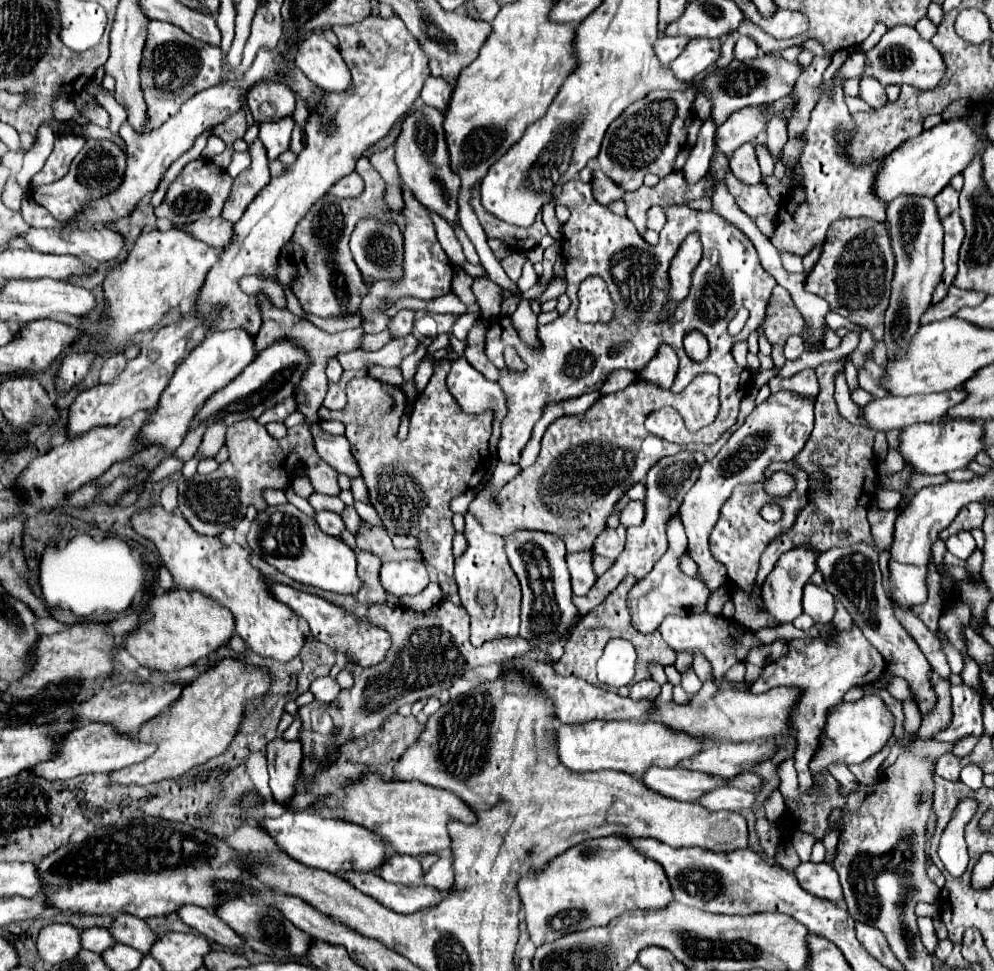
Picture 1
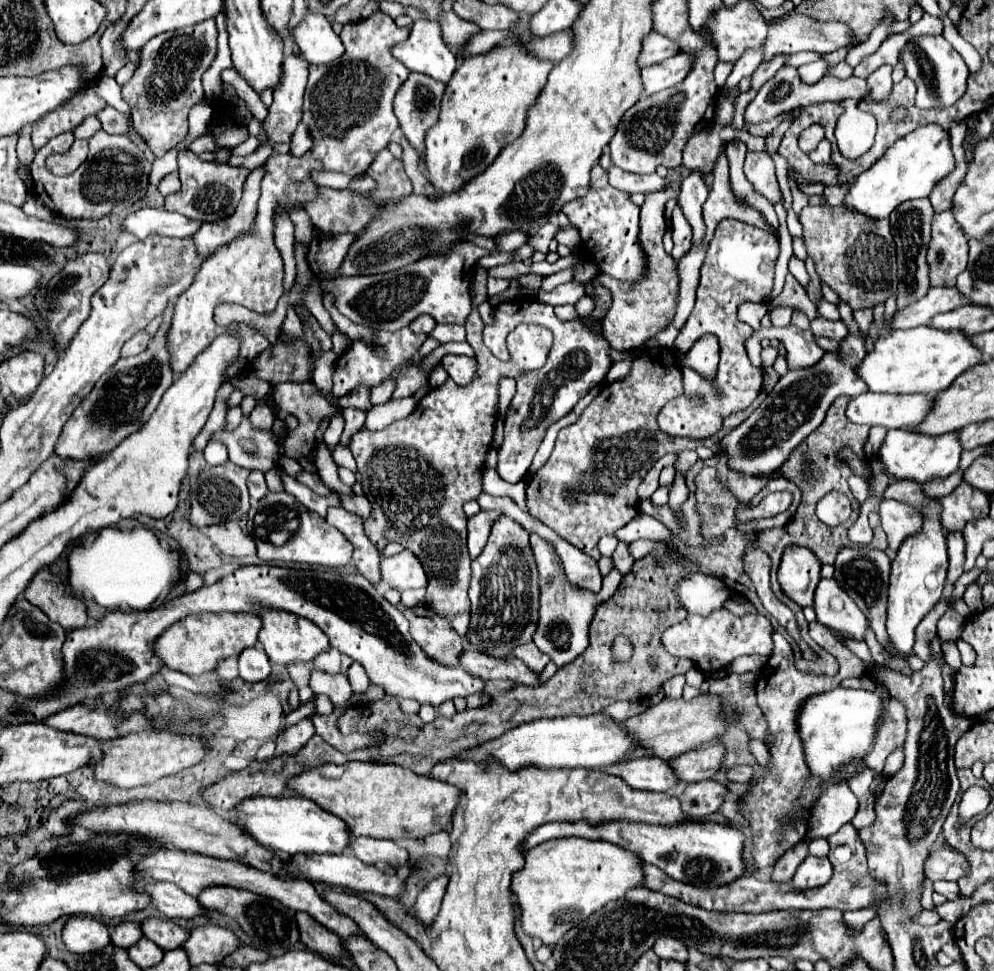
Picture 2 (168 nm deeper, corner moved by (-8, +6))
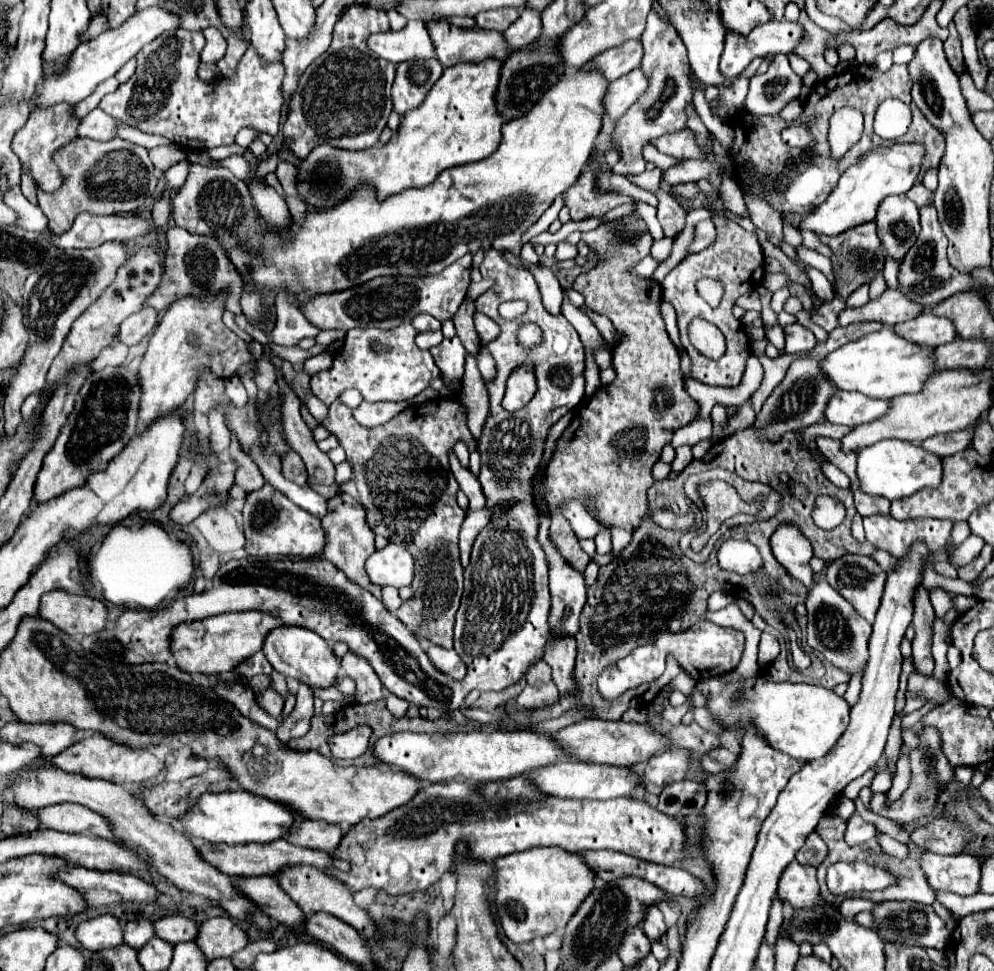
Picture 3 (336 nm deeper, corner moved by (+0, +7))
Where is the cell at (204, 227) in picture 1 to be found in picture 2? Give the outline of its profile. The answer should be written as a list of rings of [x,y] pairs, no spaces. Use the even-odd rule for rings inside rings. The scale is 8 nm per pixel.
[[[143,208],[135,214],[129,214],[125,224],[129,232],[133,232],[137,238],[147,238],[149,234],[161,234],[161,236],[193,236],[195,230],[199,230],[201,222],[189,220],[181,214],[173,214],[167,210],[157,210],[157,208]]]

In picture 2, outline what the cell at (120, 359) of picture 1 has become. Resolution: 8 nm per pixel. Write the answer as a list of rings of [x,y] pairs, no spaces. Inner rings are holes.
[[[143,330],[137,332],[137,334],[123,346],[121,356],[123,356],[123,358],[129,358],[129,356],[137,356],[137,354],[141,354],[141,352],[149,346],[149,340],[151,340],[149,334],[145,334]]]

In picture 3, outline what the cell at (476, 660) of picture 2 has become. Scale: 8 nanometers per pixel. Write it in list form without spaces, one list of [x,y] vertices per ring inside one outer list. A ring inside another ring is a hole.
[[[431,645],[427,649],[427,655],[433,663],[433,667],[445,675],[449,675],[451,679],[463,679],[467,673],[467,667],[463,665],[463,661],[459,659],[459,655],[453,649],[443,649],[437,645]]]

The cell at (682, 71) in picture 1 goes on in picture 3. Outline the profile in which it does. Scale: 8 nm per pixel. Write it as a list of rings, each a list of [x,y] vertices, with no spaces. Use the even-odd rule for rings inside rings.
[[[639,69],[609,83],[609,89],[603,99],[605,113],[603,113],[601,131],[611,135],[615,129],[615,121],[627,111],[627,107],[631,107],[643,95],[645,89],[647,89],[647,77]]]

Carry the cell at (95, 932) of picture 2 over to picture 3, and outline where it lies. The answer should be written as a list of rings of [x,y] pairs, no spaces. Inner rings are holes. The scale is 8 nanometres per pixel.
[[[99,915],[95,919],[87,919],[79,923],[75,931],[77,941],[91,951],[107,949],[103,945],[123,945],[123,925],[113,915]]]

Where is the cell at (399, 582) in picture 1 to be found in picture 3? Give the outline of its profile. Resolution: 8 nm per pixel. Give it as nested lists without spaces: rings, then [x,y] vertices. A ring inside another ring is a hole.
[[[389,543],[387,547],[383,547],[381,551],[375,551],[367,559],[365,571],[375,585],[381,585],[381,587],[391,585],[401,589],[411,585],[415,565],[413,565],[411,553],[407,553],[403,545]]]

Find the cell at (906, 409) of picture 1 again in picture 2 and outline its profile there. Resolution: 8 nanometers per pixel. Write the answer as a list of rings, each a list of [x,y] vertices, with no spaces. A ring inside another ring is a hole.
[[[865,392],[851,398],[847,418],[855,424],[883,428],[913,428],[931,410],[931,394],[875,394]]]

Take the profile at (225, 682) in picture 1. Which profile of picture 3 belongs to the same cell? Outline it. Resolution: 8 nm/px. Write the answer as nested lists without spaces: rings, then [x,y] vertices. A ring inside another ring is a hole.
[[[91,735],[85,737],[77,743],[73,743],[71,747],[63,749],[61,753],[57,753],[51,759],[51,765],[61,769],[61,771],[69,771],[69,773],[79,773],[83,777],[95,777],[95,779],[105,779],[117,785],[125,785],[125,783],[143,783],[155,775],[159,775],[159,771],[163,769],[163,761],[155,759],[153,753],[149,753],[147,749],[129,749],[125,745],[117,745],[113,741],[109,741],[103,735]]]

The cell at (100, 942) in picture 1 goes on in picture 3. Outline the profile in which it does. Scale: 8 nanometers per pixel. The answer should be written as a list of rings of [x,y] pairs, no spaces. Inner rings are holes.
[[[137,917],[133,921],[127,921],[125,925],[125,945],[133,949],[141,949],[149,939],[155,937],[153,921],[145,917]]]

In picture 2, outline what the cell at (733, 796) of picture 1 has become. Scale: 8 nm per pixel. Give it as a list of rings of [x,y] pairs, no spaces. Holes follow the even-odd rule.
[[[717,780],[693,782],[691,786],[685,786],[681,792],[677,792],[683,812],[697,818],[717,812],[727,794],[729,794],[729,788]]]

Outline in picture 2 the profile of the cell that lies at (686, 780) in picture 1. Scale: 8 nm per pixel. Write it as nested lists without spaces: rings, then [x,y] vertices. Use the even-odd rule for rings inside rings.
[[[639,756],[617,762],[605,768],[609,774],[623,778],[635,790],[651,790],[651,792],[669,792],[675,790],[679,782],[675,782],[675,774],[671,774],[669,760],[657,756]]]

